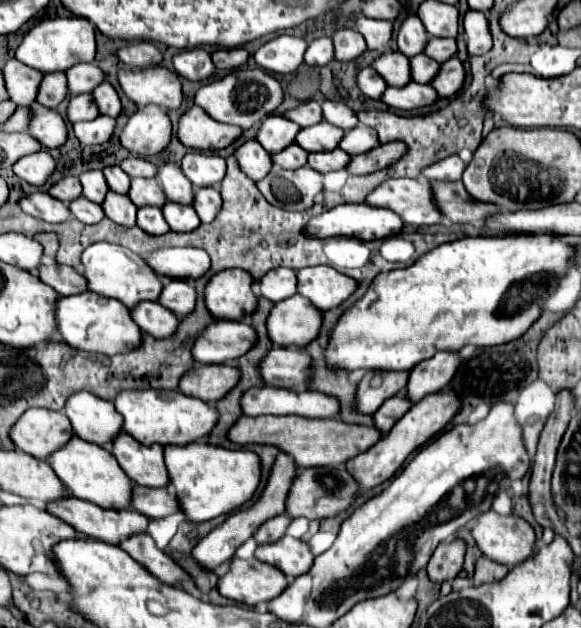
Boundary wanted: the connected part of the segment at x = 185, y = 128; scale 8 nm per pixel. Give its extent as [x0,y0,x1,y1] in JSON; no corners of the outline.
[178,105,242,151]

